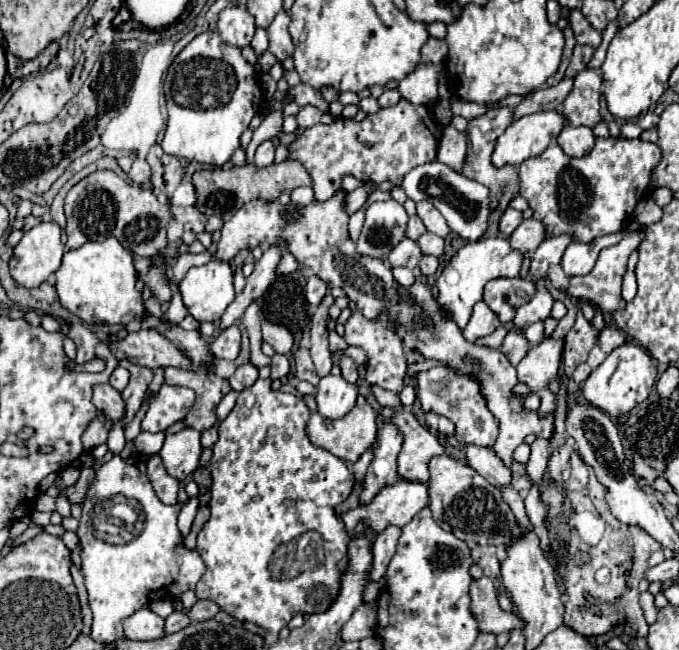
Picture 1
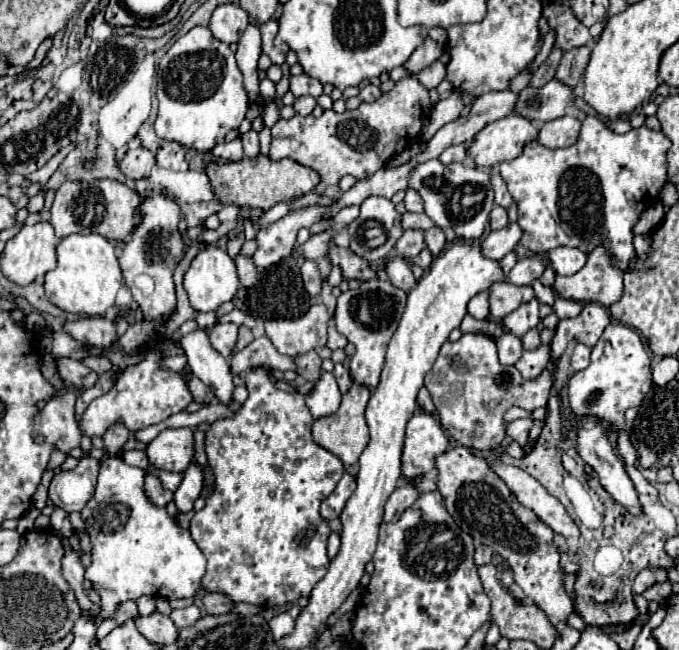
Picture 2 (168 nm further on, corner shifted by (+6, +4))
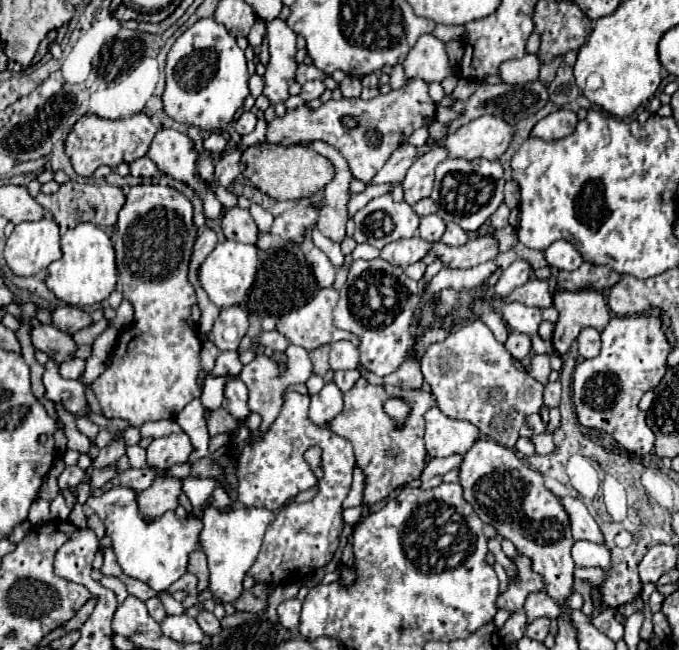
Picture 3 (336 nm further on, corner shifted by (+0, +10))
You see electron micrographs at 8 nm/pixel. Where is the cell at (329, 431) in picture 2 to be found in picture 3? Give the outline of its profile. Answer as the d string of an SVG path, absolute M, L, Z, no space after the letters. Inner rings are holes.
M363 376L355 382L355 386L345 392L345 408L341 414L329 424L329 428L347 438L355 448L357 466L363 468L367 478L367 488L363 502L373 506L383 502L397 486L403 486L415 478L419 478L425 466L425 444L423 444L423 430L425 430L425 412L437 404L435 396L423 388L409 390L397 386L373 386ZM391 398L403 398L409 402L409 416L399 426L389 414L385 412L385 402Z

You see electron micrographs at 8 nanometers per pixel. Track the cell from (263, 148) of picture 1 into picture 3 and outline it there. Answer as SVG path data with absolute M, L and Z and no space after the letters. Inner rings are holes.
M243 112L243 114L237 118L237 122L235 122L235 130L237 130L239 134L249 134L249 132L253 132L255 124L257 124L255 114L253 114L253 112Z

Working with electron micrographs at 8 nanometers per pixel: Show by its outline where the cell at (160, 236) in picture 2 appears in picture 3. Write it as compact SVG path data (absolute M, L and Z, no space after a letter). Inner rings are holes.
M139 184L131 186L125 194L125 204L119 210L115 224L115 254L117 272L123 286L123 298L133 306L133 326L119 336L119 344L107 364L105 372L93 380L91 390L107 418L123 418L133 426L155 420L173 420L191 400L201 396L197 382L201 368L201 340L191 322L191 306L197 304L195 288L189 282L189 260L197 238L197 226L193 224L191 202L175 188L161 184Z

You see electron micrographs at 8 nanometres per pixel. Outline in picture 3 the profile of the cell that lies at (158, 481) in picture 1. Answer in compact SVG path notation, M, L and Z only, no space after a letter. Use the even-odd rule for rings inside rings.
M171 478L155 480L147 490L137 494L137 504L143 520L151 522L163 516L165 512L175 510L179 506L179 494L181 494L179 480L171 480Z

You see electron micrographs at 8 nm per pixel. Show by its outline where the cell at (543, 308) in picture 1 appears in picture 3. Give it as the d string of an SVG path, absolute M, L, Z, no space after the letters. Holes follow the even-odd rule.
M511 302L503 306L503 320L511 330L533 336L537 334L537 328L541 324L541 310L519 302Z

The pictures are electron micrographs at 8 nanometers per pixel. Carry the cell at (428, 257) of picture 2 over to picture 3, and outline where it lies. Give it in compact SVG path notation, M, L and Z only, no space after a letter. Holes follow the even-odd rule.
M413 236L413 238L400 239L397 242L387 244L381 250L381 258L385 258L394 266L405 268L405 266L421 260L427 254L427 248L431 248L429 242L421 240L419 236Z

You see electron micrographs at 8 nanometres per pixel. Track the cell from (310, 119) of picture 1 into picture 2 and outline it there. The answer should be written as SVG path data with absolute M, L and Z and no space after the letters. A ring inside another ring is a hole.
M301 96L301 98L297 98L295 104L293 104L293 108L295 108L295 112L297 112L299 116L309 116L315 106L317 106L317 102L315 102L313 96Z

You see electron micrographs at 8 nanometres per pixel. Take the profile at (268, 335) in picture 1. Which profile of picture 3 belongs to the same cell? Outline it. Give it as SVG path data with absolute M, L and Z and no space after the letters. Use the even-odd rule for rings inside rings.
M323 288L303 308L279 318L277 330L283 332L291 344L303 346L305 350L333 344L337 340L351 340L355 346L359 346L355 336L347 336L347 332L333 326L333 308L337 300L339 292L335 288Z

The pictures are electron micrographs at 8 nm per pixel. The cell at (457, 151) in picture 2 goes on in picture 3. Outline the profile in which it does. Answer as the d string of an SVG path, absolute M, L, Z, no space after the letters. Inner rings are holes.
M435 148L431 152L427 152L425 156L421 156L405 174L401 188L405 192L405 202L407 204L415 204L421 198L431 196L431 188L433 188L433 180L435 180L435 166L439 162L443 162L447 158L447 152L443 152L443 148Z

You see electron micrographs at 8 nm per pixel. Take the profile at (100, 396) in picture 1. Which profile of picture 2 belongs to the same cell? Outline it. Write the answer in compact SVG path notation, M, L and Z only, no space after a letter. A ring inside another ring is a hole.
M71 358L57 360L57 370L59 370L59 376L63 380L67 380L71 386L81 388L81 390L93 388L95 382L97 382L97 378L99 378L93 370L89 370L87 366L83 366L81 362L71 360Z

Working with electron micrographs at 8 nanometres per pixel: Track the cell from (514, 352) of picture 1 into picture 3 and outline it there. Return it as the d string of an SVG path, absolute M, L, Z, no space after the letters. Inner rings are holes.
M511 332L509 340L505 342L505 348L519 360L527 358L531 354L531 338L521 332Z

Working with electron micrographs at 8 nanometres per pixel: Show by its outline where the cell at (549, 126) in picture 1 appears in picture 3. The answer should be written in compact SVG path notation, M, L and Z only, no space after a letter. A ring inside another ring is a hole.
M479 116L451 132L445 138L443 148L447 148L449 158L497 160L507 150L511 136L513 126L505 120L495 120L495 116Z

